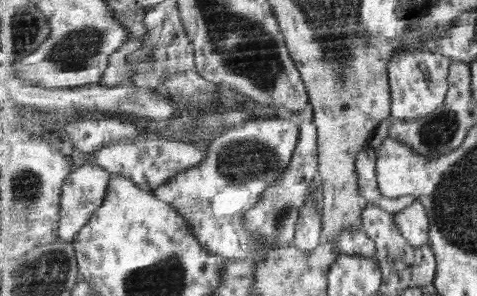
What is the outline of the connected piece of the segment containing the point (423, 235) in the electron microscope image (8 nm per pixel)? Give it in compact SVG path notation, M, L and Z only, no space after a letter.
M415 200L404 211L394 215L400 233L409 241L410 246L420 247L430 239L430 220L421 201Z

